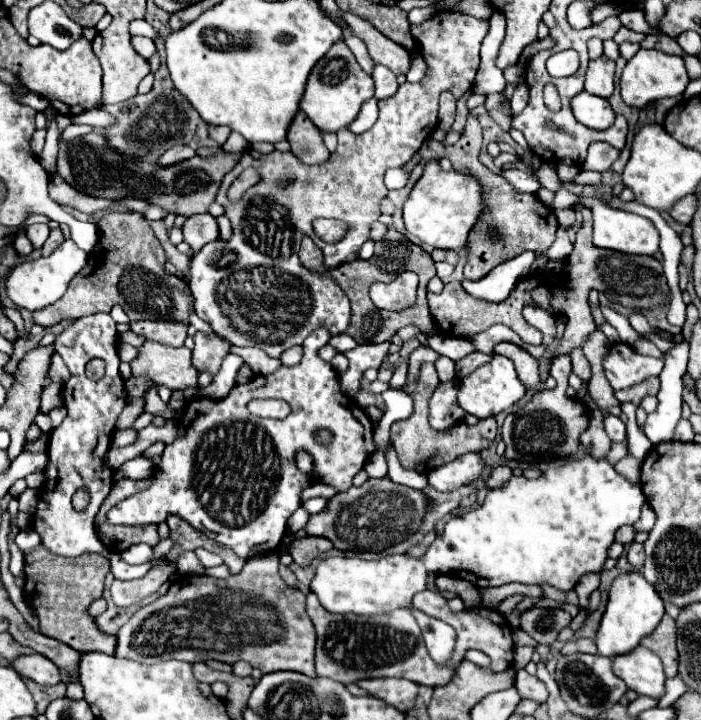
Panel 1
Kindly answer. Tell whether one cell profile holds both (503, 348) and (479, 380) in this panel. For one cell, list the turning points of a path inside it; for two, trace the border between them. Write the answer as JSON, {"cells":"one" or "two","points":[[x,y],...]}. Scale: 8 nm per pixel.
{"cells":"two","points":[[494,353],[502,354],[503,356],[509,358],[509,360],[513,361],[517,376],[519,377],[519,380],[525,385],[526,391]]}

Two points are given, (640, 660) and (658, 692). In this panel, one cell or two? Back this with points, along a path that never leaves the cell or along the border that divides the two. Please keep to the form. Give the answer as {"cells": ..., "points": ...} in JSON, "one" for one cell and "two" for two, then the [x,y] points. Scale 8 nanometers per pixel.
{"cells":"one","points":[[653,675]]}

